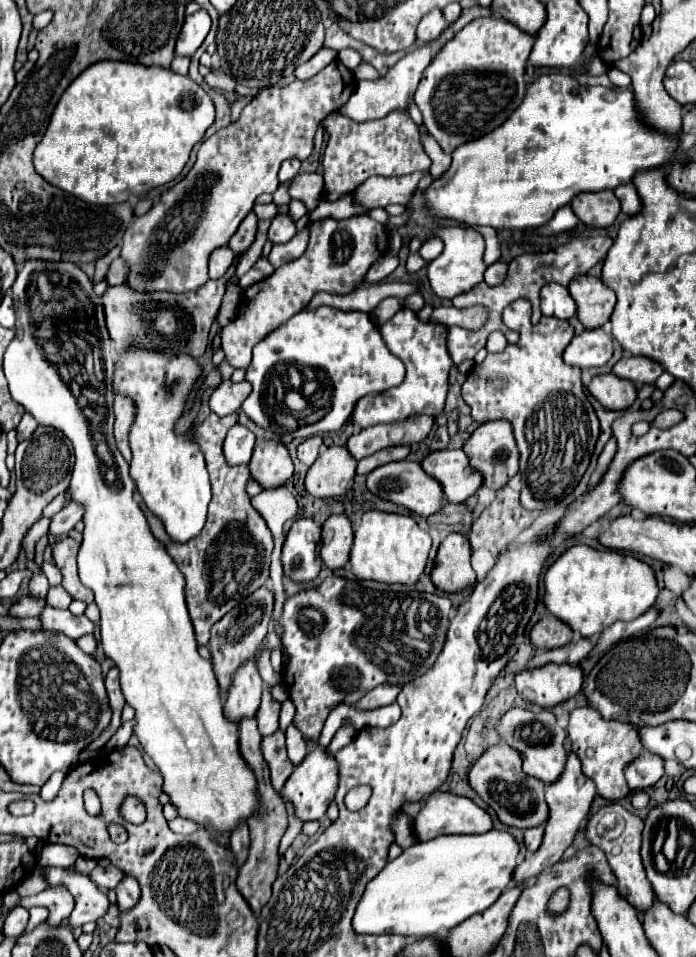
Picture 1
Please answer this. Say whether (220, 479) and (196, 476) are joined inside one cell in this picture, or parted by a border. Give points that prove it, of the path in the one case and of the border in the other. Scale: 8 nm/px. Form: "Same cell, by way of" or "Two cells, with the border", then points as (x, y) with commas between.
Two cells, with the border (200, 532), (206, 523), (212, 493), (203, 452), (199, 444), (193, 439), (194, 423)

